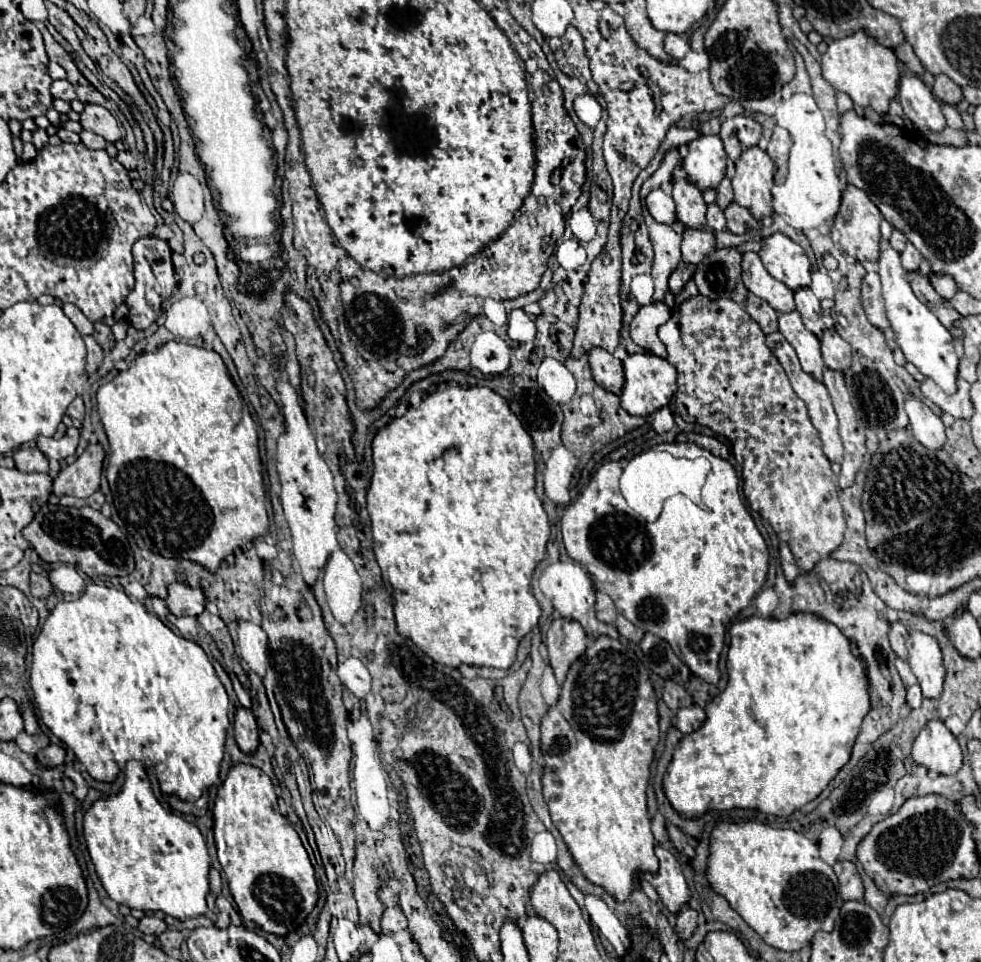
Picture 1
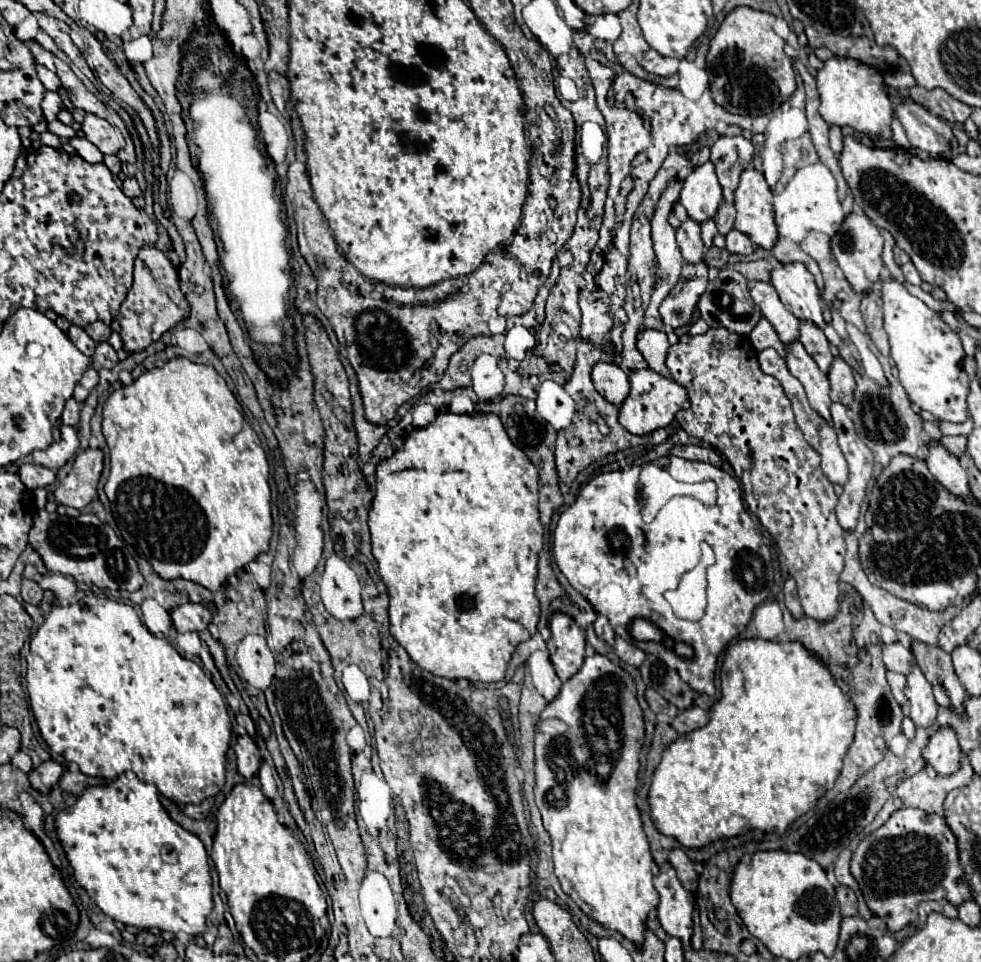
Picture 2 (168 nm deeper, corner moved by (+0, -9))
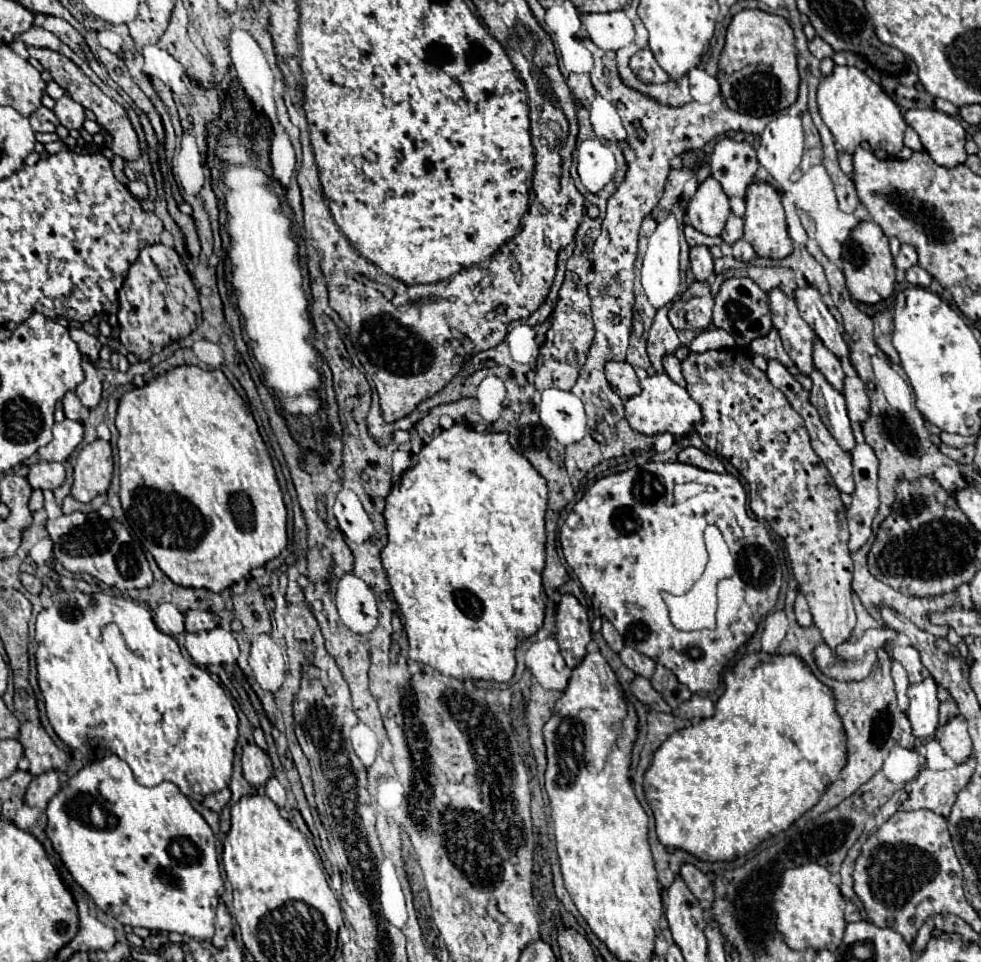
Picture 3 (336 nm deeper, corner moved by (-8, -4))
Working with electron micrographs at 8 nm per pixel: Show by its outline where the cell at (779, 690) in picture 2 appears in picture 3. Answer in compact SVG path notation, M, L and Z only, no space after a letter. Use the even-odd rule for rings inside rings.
M749 654L743 660L739 660L727 674L725 674L725 692L715 704L715 714L711 718L703 718L699 724L681 728L673 732L653 756L651 766L645 772L643 790L645 798L653 810L655 816L655 830L659 842L665 846L665 850L685 850L691 856L695 856L701 862L731 862L747 852L751 852L755 846L759 846L769 836L775 836L783 830L787 830L799 816L803 816L807 810L811 810L819 800L821 794L827 790L829 784L835 782L837 774L845 766L845 732L839 714L835 712L835 700L833 692L821 684L813 672L801 662L797 656L779 656L779 654Z

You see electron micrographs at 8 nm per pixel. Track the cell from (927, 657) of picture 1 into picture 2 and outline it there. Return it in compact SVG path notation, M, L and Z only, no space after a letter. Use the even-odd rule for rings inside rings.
M913 663L911 673L907 675L905 695L911 703L909 715L915 721L915 725L919 725L919 727L933 725L933 721L937 717L937 703L933 697L931 683L925 679L925 675L921 675L921 669L917 667L917 663Z

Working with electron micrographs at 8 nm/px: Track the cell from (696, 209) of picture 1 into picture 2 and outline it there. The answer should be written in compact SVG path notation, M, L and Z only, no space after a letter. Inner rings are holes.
M685 219L677 229L677 245L687 263L697 263L705 255L705 245L701 239L701 225L693 219Z

